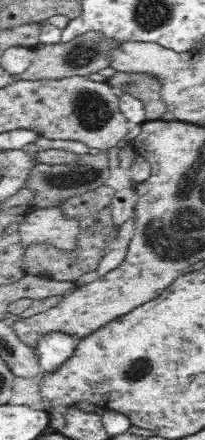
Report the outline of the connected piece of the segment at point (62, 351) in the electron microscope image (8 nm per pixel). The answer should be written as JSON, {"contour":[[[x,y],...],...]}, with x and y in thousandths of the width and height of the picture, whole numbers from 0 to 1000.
{"contour":[[[234,755],[166,791],[205,845],[268,845],[327,816],[356,809],[376,768],[337,757]]]}

